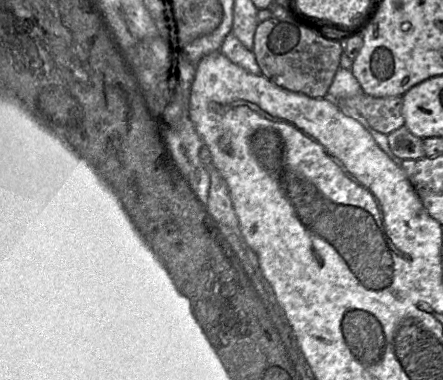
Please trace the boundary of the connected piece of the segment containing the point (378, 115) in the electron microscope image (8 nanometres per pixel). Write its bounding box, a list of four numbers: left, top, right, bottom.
[335,93,405,135]

